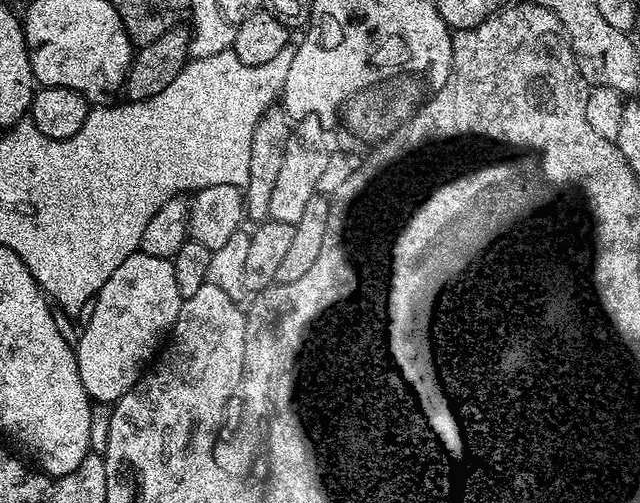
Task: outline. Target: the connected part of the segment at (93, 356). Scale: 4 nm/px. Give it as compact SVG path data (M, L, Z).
M139 252L122 260L122 264L118 264L114 276L110 276L110 280L102 284L95 298L97 303L94 318L82 326L80 343L77 341L74 346L78 376L82 376L82 384L93 403L114 404L139 380L145 367L157 357L166 335L176 323L182 299L178 292L178 280L174 280L171 261L158 256L146 256Z

